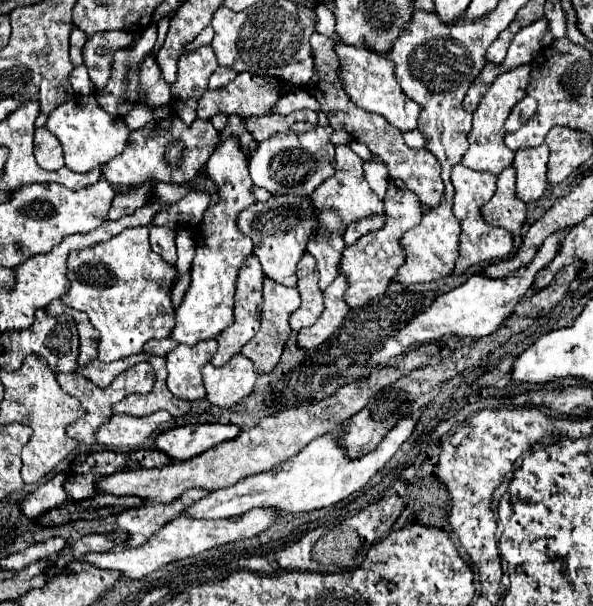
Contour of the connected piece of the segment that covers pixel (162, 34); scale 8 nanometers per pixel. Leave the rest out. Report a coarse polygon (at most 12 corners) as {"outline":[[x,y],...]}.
{"outline":[[176,10],[165,14],[157,23],[158,36],[151,50],[153,56],[164,44],[170,21]]}

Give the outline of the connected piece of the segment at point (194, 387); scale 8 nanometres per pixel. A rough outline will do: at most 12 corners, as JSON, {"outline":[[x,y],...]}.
{"outline":[[215,340],[179,344],[167,354],[169,390],[191,402],[205,398],[201,368]]}

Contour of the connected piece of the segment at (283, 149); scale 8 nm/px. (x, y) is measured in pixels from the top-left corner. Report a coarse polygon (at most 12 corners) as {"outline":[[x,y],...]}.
{"outline":[[331,126],[273,134],[249,158],[253,184],[311,196],[333,176]]}

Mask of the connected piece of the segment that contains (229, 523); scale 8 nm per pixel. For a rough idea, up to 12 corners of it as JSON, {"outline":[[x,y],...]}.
{"outline":[[277,510],[177,516],[149,542],[83,560],[143,578],[175,560],[261,534]]}

